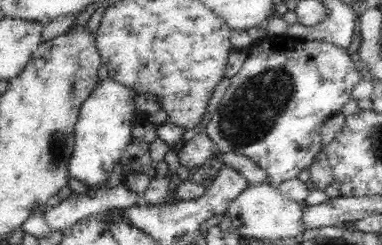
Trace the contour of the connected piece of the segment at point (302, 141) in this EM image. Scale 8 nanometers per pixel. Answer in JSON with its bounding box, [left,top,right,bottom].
[204,34,364,187]

